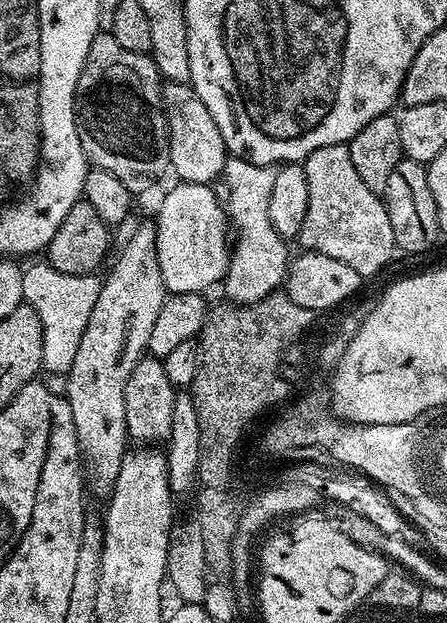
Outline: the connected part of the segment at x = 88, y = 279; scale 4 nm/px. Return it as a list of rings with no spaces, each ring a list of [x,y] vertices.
[[[39,260],[36,266],[26,267],[23,270],[23,301],[33,308],[33,312],[37,312],[37,320],[41,320],[44,371],[66,376],[73,368],[73,359],[77,357],[81,336],[85,336],[85,324],[89,324],[93,304],[97,304],[97,296],[102,287],[98,273],[57,272],[57,268],[48,266],[43,260]]]

